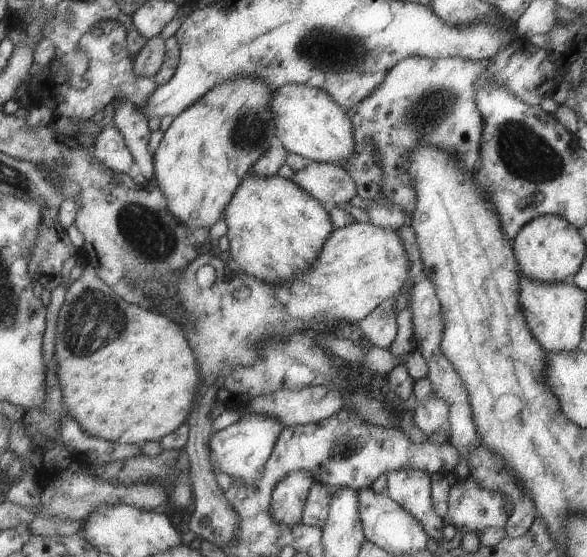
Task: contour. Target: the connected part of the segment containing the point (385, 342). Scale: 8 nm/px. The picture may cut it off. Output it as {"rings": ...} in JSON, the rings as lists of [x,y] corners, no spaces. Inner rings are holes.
{"rings":[[[398,294],[384,299],[355,324],[373,346],[388,350],[396,336],[396,296]]]}

